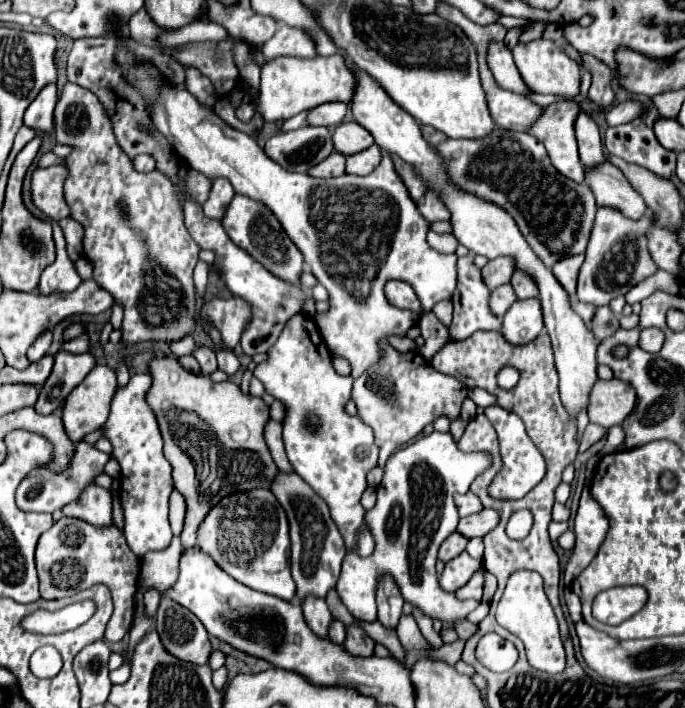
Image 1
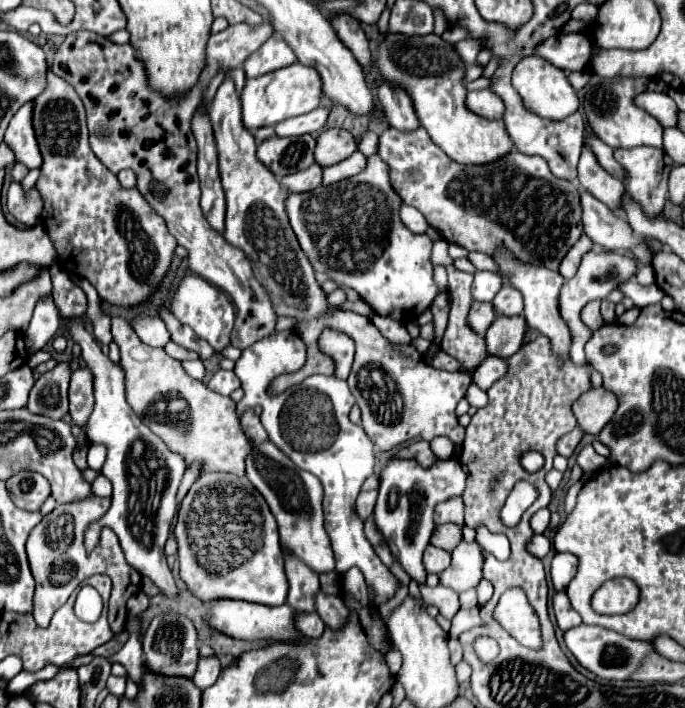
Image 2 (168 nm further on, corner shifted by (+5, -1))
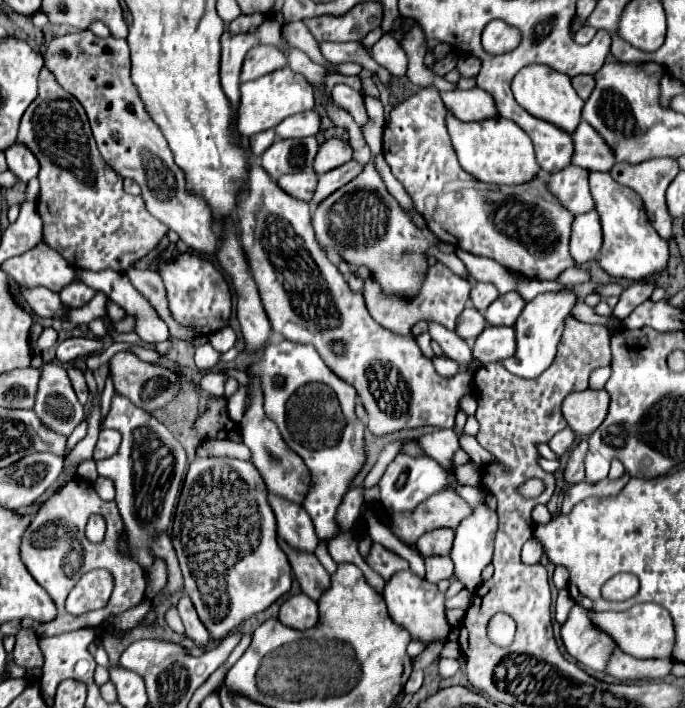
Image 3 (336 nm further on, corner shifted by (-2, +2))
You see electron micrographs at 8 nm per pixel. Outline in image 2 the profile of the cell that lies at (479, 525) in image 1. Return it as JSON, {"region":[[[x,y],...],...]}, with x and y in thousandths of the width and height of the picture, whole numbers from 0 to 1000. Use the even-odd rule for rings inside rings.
{"region":[[[650,739],[650,742],[638,742],[638,747],[632,750],[632,770],[653,778],[658,778],[673,761],[676,761],[676,742]]]}

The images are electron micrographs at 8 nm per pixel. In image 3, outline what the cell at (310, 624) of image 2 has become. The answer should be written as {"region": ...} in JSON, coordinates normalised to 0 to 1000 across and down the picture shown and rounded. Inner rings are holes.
{"region":[[[432,839],[409,856],[406,876],[429,890],[450,890],[464,879],[464,853],[447,839]]]}

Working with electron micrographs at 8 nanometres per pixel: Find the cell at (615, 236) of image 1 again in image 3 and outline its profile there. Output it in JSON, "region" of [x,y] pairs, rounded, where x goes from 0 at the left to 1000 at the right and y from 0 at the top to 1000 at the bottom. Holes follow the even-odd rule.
{"region":[[[797,412],[797,415],[785,415],[777,427],[771,427],[750,458],[753,497],[747,506],[736,508],[733,517],[759,534],[782,534],[788,525],[794,525],[812,503],[815,477],[823,466],[823,449],[835,446],[832,441],[838,429],[841,429],[841,418],[835,412],[815,412],[815,415]]]}

